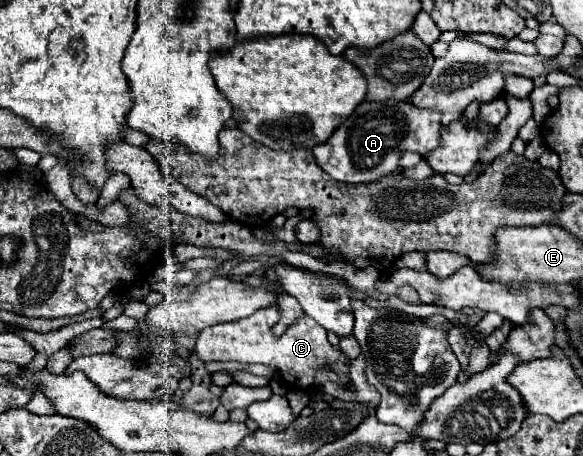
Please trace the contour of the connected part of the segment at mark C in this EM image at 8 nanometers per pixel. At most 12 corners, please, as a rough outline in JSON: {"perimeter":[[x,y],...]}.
{"perimeter":[[277,305],[207,327],[203,361],[263,363],[293,389],[351,383],[351,357]]}

